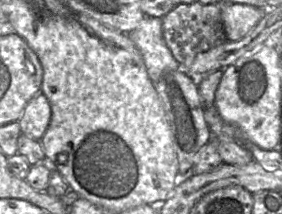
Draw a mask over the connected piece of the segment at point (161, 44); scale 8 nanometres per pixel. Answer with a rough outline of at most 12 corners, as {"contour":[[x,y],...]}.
{"contour":[[145,16],[128,36],[152,82],[180,69],[164,41],[162,18]]}

